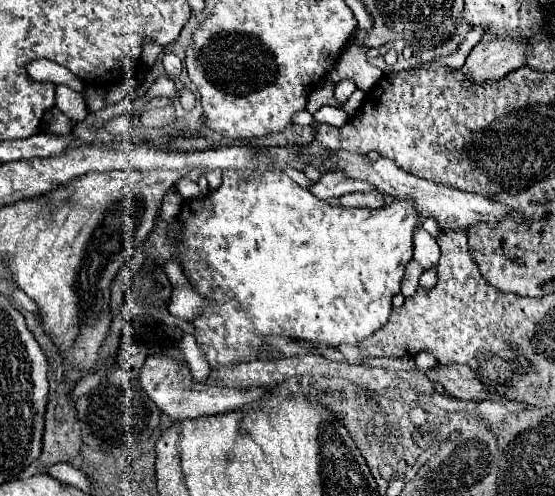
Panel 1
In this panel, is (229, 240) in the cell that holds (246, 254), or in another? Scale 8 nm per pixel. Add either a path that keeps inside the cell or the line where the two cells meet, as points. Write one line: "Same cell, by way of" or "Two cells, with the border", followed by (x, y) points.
Same cell, by way of (236, 250)

